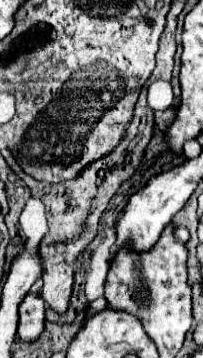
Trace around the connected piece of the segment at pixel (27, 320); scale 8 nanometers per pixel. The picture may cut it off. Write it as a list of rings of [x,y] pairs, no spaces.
[[[29,292],[19,308],[19,338],[33,342],[41,336],[45,326],[45,302],[39,294]]]

